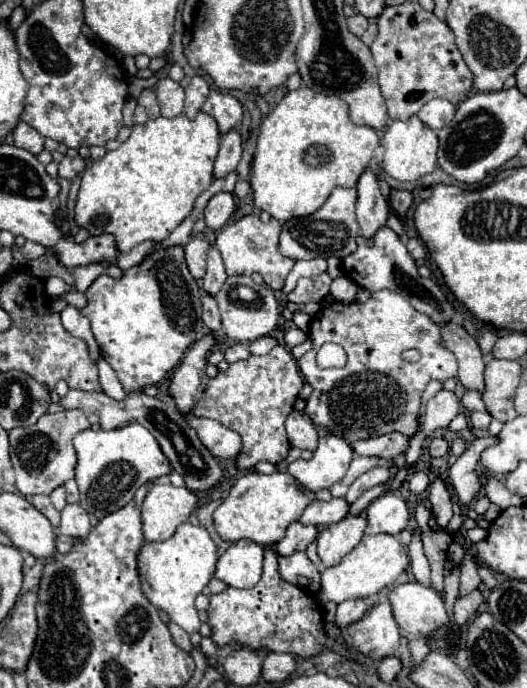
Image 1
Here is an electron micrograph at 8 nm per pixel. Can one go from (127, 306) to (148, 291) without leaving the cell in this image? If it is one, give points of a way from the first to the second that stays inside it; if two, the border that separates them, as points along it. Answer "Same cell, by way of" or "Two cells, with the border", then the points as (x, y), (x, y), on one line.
Same cell, by way of (140, 299)

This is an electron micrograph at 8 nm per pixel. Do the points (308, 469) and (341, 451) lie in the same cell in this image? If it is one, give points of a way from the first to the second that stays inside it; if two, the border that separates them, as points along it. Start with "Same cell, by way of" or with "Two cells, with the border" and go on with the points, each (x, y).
Same cell, by way of (326, 468)

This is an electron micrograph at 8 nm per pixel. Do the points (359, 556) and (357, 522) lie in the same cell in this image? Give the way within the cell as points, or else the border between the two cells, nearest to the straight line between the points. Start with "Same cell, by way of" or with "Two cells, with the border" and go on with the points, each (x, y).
Two cells, with the border (321, 568), (330, 568), (339, 564), (355, 546), (359, 545), (364, 535)

